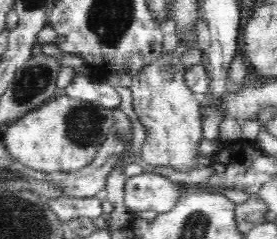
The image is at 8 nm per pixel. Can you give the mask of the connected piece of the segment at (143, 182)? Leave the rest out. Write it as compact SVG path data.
M155 173L128 177L124 186L124 203L130 211L169 212L180 197L180 184Z

